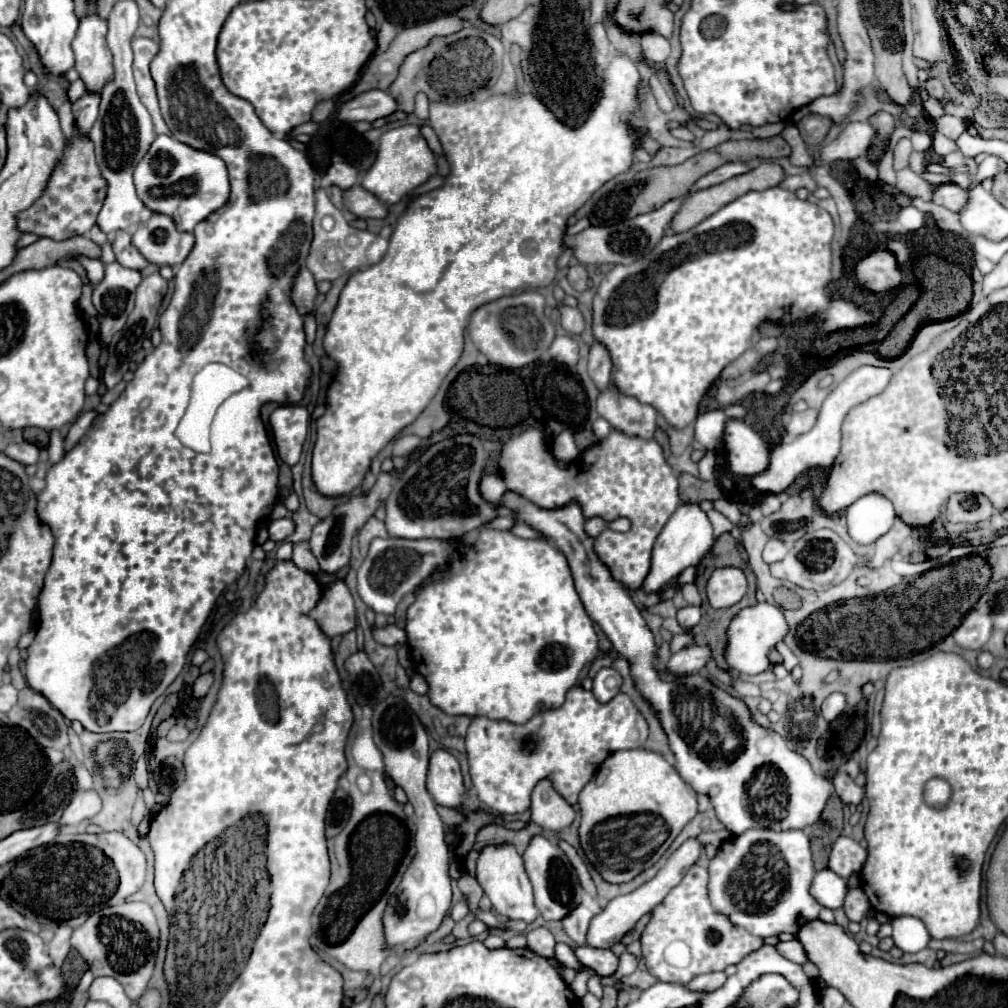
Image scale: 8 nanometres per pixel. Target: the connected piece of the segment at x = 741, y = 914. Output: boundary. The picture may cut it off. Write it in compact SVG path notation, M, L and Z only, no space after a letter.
M746 830L720 846L708 870L708 890L714 910L726 914L754 936L796 932L794 920L798 914L812 920L822 910L808 892L814 878L814 862L810 838L804 830Z

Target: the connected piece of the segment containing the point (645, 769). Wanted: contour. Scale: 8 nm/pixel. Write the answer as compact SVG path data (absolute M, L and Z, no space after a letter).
M618 750L610 754L598 768L598 774L580 792L580 846L592 866L606 882L624 884L646 868L654 866L670 848L682 828L696 816L698 804L694 790L682 780L678 770L658 752L652 750Z

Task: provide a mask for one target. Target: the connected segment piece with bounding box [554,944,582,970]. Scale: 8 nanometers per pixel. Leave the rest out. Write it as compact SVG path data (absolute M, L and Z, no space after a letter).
M556 944L554 946L554 954L556 954L556 958L562 962L562 964L566 964L566 966L570 966L570 968L574 968L574 970L578 970L582 964L576 960L576 956L574 956L574 952L572 952L572 948L568 946L568 944Z

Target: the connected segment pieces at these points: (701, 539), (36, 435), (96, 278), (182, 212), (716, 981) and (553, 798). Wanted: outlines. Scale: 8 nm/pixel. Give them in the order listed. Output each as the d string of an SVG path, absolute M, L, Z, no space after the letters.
M680 504L678 510L670 516L670 520L666 522L666 526L662 528L662 532L656 538L656 544L652 550L650 572L642 584L642 592L656 594L666 584L676 580L682 574L682 570L686 570L688 566L696 566L702 560L702 556L712 548L712 542L714 542L712 524L708 522L706 514L700 510L700 506L698 504Z
M30 426L30 428L24 428L24 440L26 440L26 442L32 442L32 444L36 444L36 446L46 448L46 446L48 446L48 432Z
M78 256L78 260L86 270L90 286L92 288L98 286L102 282L102 278L104 278L104 262L102 260L92 260L92 258L86 258L86 256Z
M160 134L148 148L148 154L134 170L134 184L138 198L156 214L166 214L176 222L178 230L192 232L198 222L218 210L230 194L228 172L224 160L206 150L192 150L172 136Z
M710 972L710 974L700 974L696 978L692 978L692 982L688 982L688 990L704 990L704 992L712 992L718 990L720 986L724 986L726 982L726 974L724 972Z
M548 778L540 780L532 792L532 822L536 822L542 830L560 830L574 822L574 808L556 794L556 788Z

